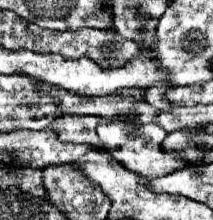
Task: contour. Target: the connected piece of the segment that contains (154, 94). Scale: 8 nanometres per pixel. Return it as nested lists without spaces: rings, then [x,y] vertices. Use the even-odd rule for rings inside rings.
[[[161,82],[161,84],[151,86],[149,92],[145,94],[145,100],[147,100],[151,106],[155,106],[155,108],[169,108],[171,104],[165,102],[165,98],[163,98],[165,88],[169,88],[169,86],[173,86],[173,84],[165,84],[165,82]]]

